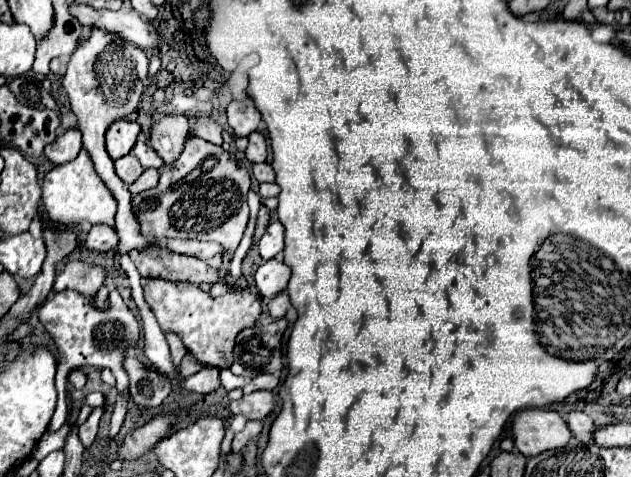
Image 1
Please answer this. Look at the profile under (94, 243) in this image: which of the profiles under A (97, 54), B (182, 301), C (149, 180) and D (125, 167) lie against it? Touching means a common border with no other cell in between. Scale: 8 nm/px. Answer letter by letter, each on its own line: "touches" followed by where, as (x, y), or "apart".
A: touches (118, 236)
B: apart
C: apart
D: apart

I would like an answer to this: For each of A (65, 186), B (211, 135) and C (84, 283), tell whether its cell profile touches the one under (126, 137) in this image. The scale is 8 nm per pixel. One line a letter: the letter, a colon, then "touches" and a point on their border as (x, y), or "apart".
A: apart
B: apart
C: apart

